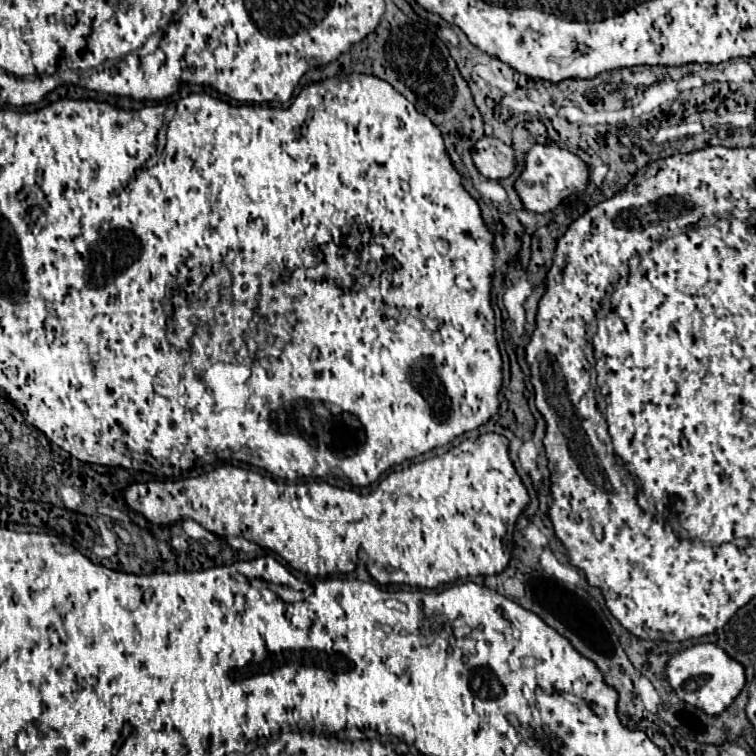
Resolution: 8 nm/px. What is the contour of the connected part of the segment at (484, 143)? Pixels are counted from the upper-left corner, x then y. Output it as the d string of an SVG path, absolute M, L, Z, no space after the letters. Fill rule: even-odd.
M483 137L475 143L473 161L487 179L505 179L515 171L515 151L495 137Z

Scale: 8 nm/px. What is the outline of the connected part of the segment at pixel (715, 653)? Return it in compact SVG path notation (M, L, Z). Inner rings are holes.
M699 643L671 657L667 663L667 679L669 683L683 683L683 693L677 693L679 699L703 709L709 715L719 715L745 687L745 667L731 659L721 647L713 643Z

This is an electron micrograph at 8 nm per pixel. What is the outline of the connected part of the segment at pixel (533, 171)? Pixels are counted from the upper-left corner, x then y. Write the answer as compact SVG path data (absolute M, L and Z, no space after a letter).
M533 145L531 151L527 153L527 165L525 171L519 175L515 189L527 211L547 213L553 211L565 197L573 193L583 193L587 189L587 183L589 183L589 167L581 157L569 153L567 149Z

